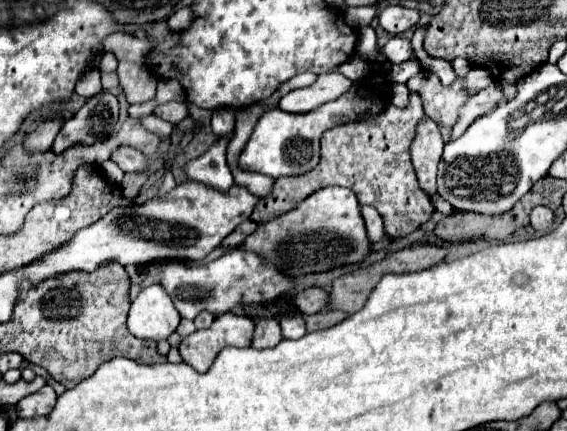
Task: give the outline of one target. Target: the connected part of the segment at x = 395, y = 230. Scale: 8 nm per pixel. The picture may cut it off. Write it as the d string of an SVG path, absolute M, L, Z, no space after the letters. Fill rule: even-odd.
M408 99L408 107L404 109L392 107L392 103L388 103L388 107L384 107L384 111L378 113L376 117L370 117L364 121L350 121L328 129L322 137L322 157L318 167L312 173L306 173L300 177L276 179L272 193L266 197L260 197L250 219L242 223L236 231L232 231L222 241L222 245L238 247L252 231L256 231L258 225L268 223L292 211L294 205L300 205L302 199L306 199L314 191L328 185L348 187L356 193L360 205L376 207L376 211L384 219L384 231L388 237L410 235L422 223L426 223L434 213L430 197L418 185L418 177L410 157L410 145L416 137L416 129L422 117L424 117L422 101Z

